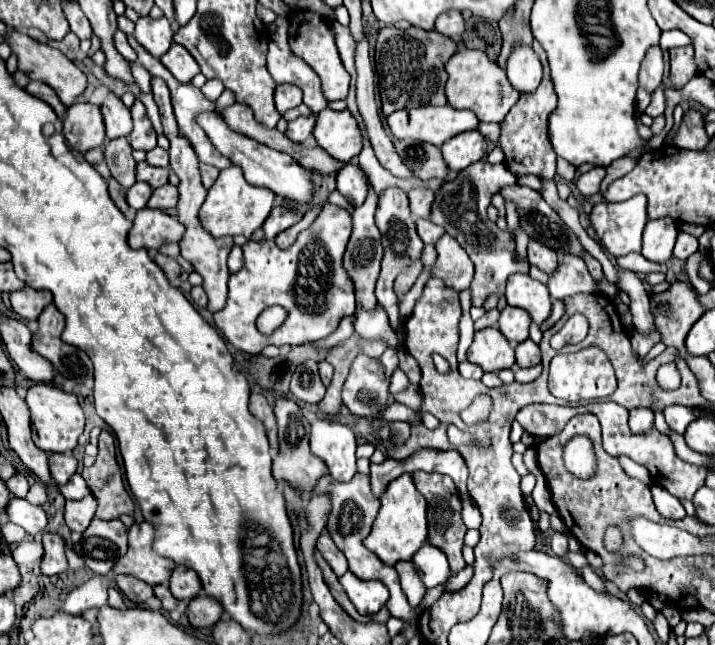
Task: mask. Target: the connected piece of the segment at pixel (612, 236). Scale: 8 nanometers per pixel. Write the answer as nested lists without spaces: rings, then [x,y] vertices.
[[[638,194],[630,200],[610,204],[600,202],[592,208],[590,222],[612,256],[624,256],[642,250],[642,230],[648,222],[646,196]]]

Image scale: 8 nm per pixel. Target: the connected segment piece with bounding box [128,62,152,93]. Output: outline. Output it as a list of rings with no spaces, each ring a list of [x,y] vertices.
[[[128,62],[130,68],[132,68],[132,76],[134,76],[136,84],[140,86],[142,93],[151,92],[151,78],[149,72],[141,66],[138,66],[138,62]]]

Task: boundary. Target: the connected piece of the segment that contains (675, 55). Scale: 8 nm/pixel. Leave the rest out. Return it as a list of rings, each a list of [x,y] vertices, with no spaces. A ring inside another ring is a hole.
[[[692,46],[670,48],[670,82],[674,88],[682,88],[698,74]]]

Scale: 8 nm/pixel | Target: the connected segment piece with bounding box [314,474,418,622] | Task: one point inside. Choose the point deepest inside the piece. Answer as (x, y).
(354, 508)

